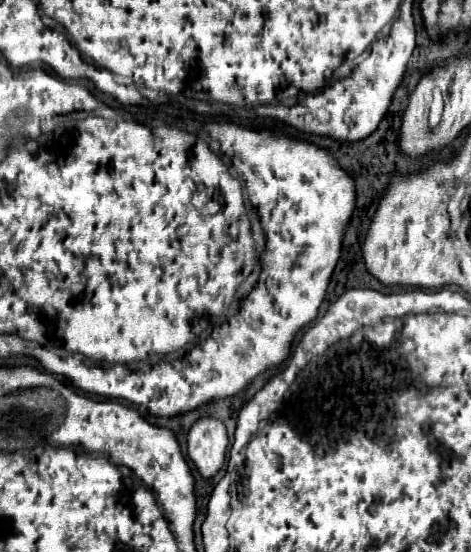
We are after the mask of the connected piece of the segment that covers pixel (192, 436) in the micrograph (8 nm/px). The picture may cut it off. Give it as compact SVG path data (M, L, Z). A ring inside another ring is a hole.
M212 417L198 419L188 433L188 457L204 479L212 479L224 465L228 447L226 427Z

